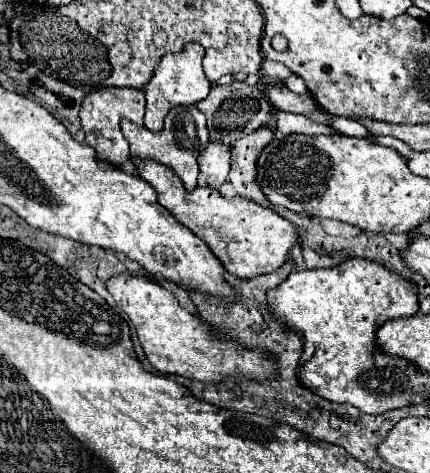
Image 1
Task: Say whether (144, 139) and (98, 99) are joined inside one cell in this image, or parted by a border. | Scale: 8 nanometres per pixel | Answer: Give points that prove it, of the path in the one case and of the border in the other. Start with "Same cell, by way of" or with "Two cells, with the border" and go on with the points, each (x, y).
Two cells, with the border (131, 156), (129, 143), (122, 133), (120, 123), (122, 119), (129, 119), (135, 124), (144, 125)

